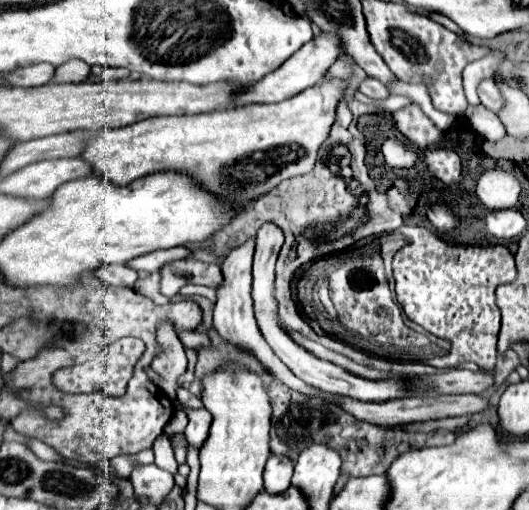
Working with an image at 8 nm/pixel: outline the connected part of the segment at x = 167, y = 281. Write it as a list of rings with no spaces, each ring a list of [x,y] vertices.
[[[191,257],[163,265],[159,269],[159,275],[161,275],[161,293],[167,297],[175,297],[179,289],[187,283],[217,287],[223,281],[217,263],[203,263]]]

